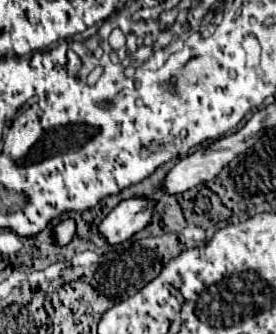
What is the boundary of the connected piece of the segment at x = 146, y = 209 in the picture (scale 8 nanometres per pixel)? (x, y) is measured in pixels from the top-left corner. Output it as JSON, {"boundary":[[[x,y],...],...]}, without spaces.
{"boundary":[[[143,196],[121,200],[99,224],[99,232],[109,244],[121,244],[151,222],[153,208],[155,202]]]}

